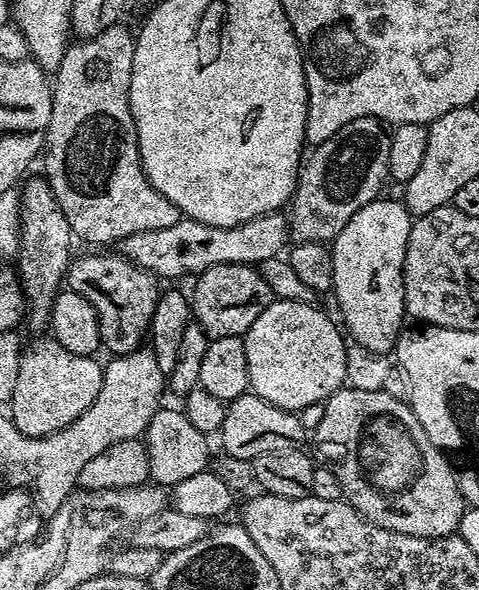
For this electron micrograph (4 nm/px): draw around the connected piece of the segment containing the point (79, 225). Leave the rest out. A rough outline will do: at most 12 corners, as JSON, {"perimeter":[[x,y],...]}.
{"perimeter":[[134,32],[65,48],[44,178],[72,234],[111,243],[181,210],[141,164]]}

